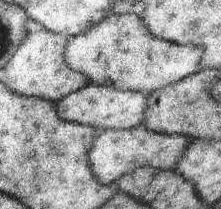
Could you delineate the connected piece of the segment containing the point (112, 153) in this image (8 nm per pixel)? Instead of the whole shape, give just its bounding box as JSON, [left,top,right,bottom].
[89,124,191,185]

